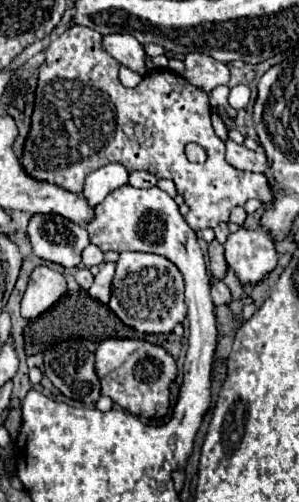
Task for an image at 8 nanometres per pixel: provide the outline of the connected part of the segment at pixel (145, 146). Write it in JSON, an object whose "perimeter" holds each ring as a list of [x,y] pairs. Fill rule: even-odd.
{"perimeter":[[[73,25],[45,49],[45,63],[39,67],[31,131],[25,139],[21,157],[21,167],[29,177],[55,183],[57,187],[73,193],[81,193],[85,177],[107,163],[121,163],[129,173],[149,171],[155,173],[157,179],[171,179],[177,185],[177,193],[189,205],[185,221],[193,231],[229,221],[231,209],[243,205],[251,197],[263,201],[265,205],[271,201],[271,187],[263,173],[239,171],[225,161],[225,145],[213,131],[211,105],[203,89],[191,85],[185,77],[173,73],[171,69],[155,69],[139,85],[127,89],[119,81],[119,63],[103,49],[99,37],[101,33],[95,29]],[[189,141],[199,143],[209,153],[205,163],[187,161],[183,149]]]}

